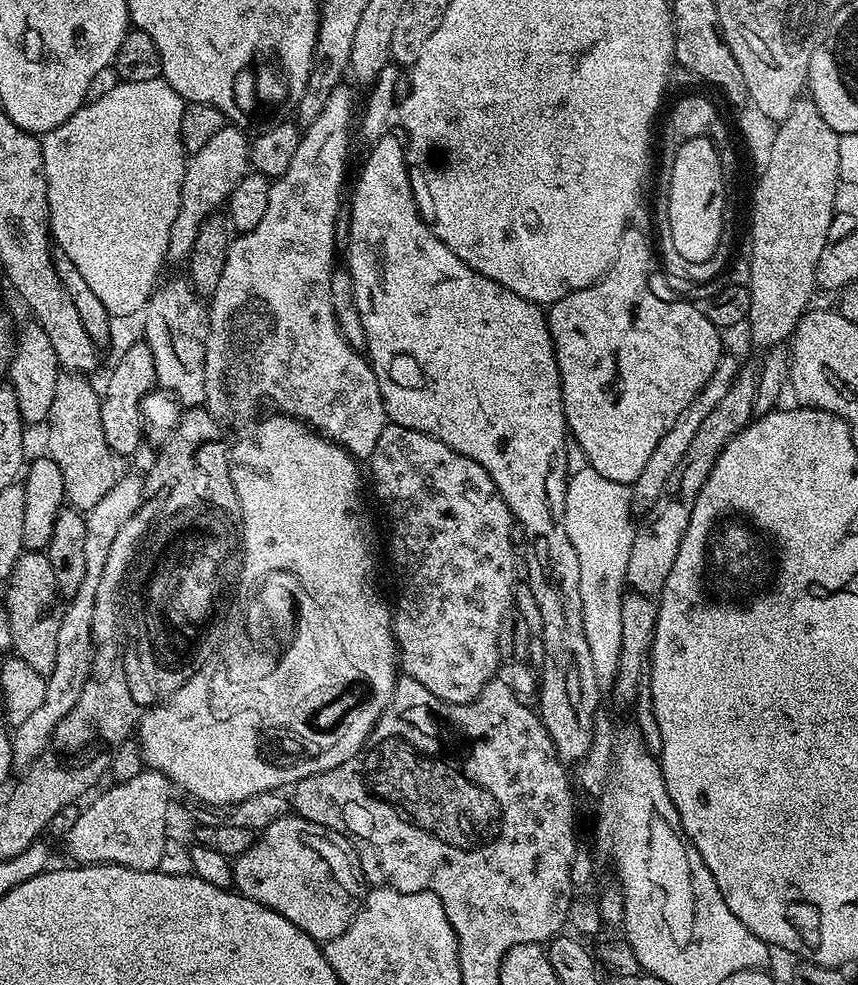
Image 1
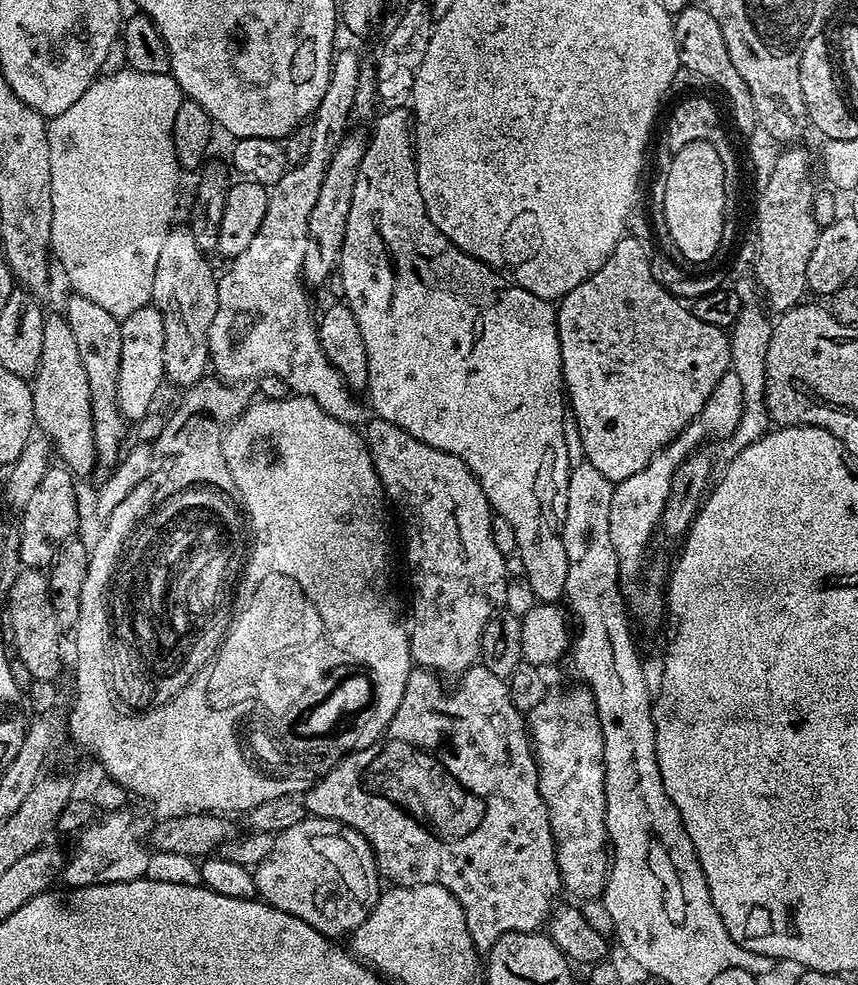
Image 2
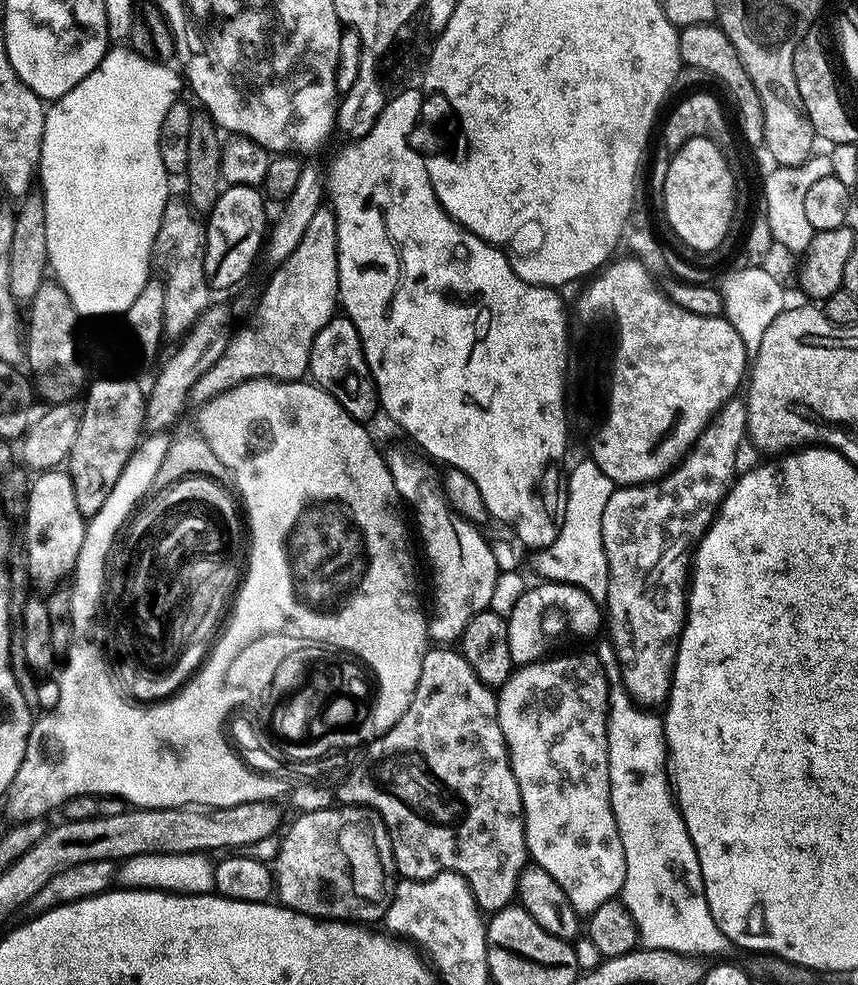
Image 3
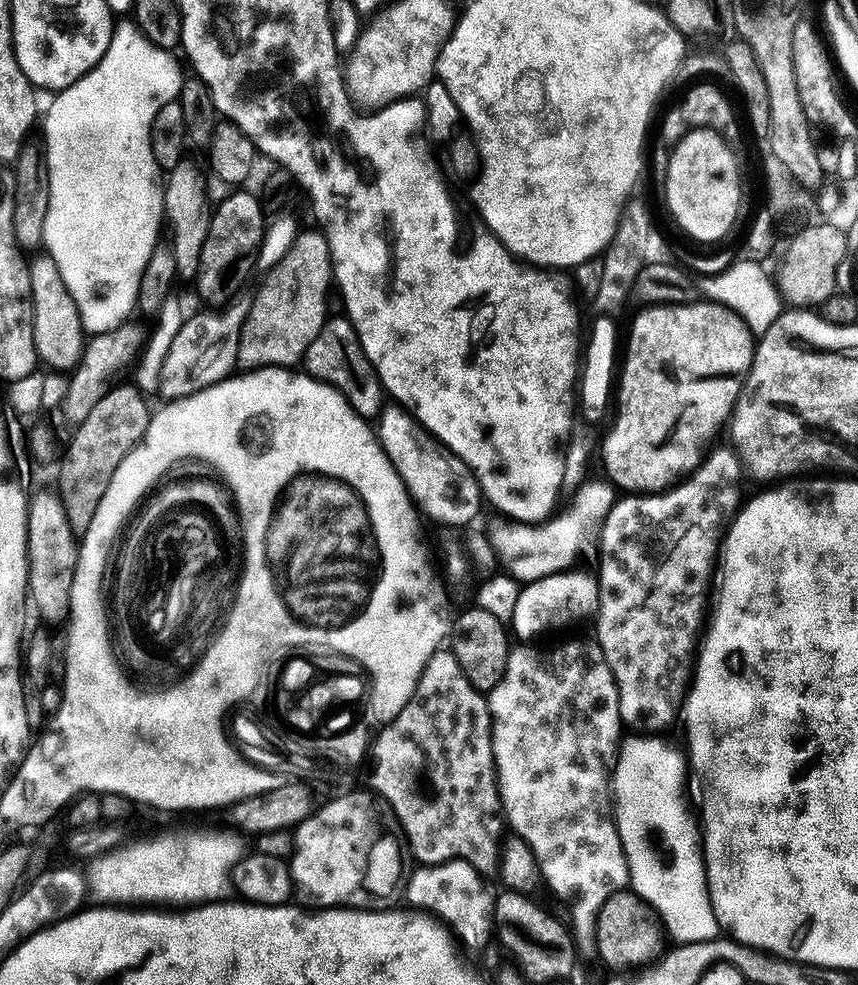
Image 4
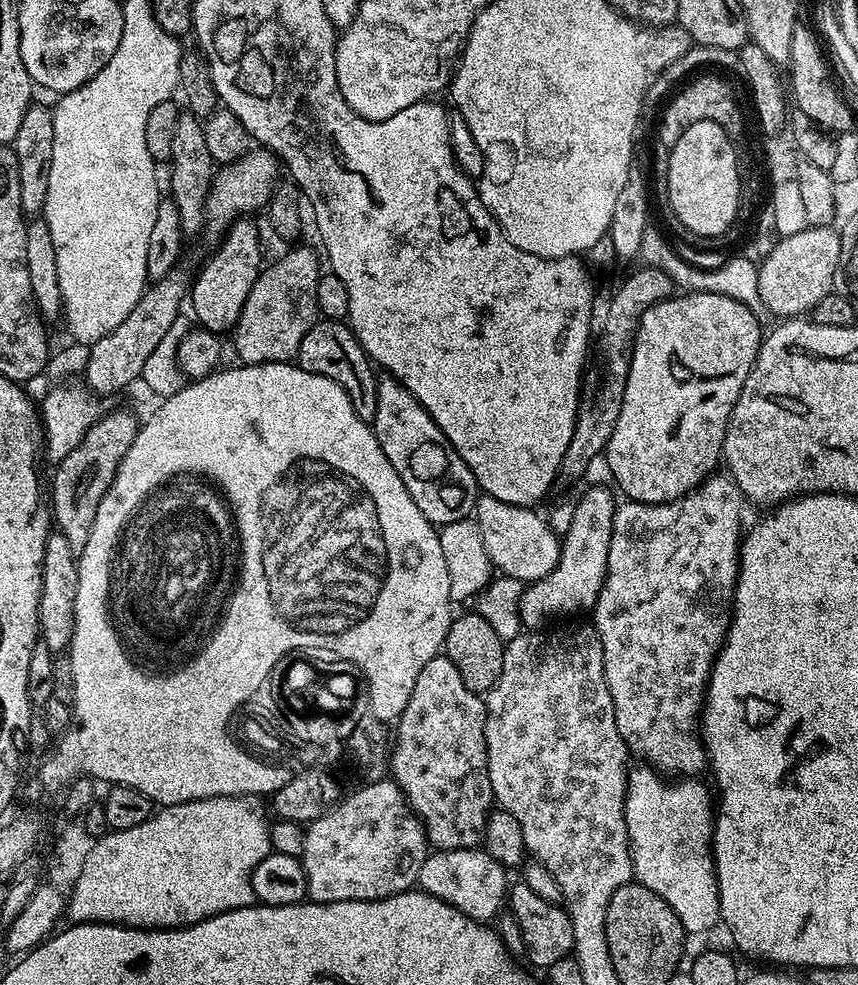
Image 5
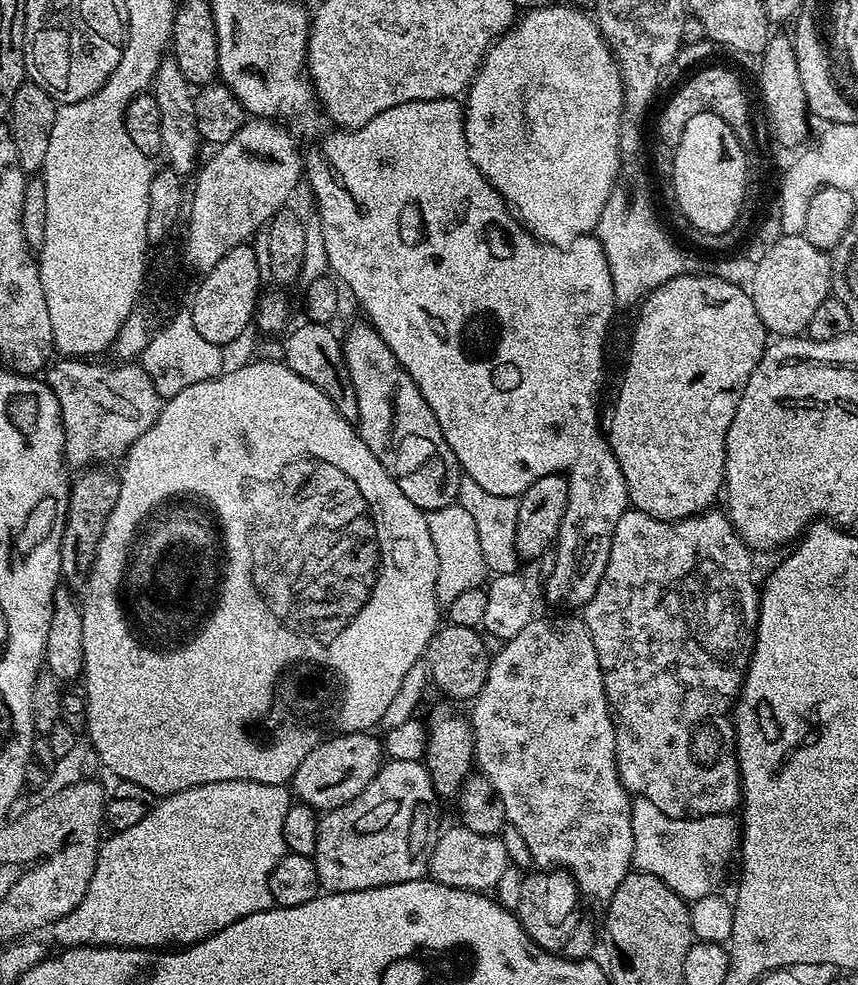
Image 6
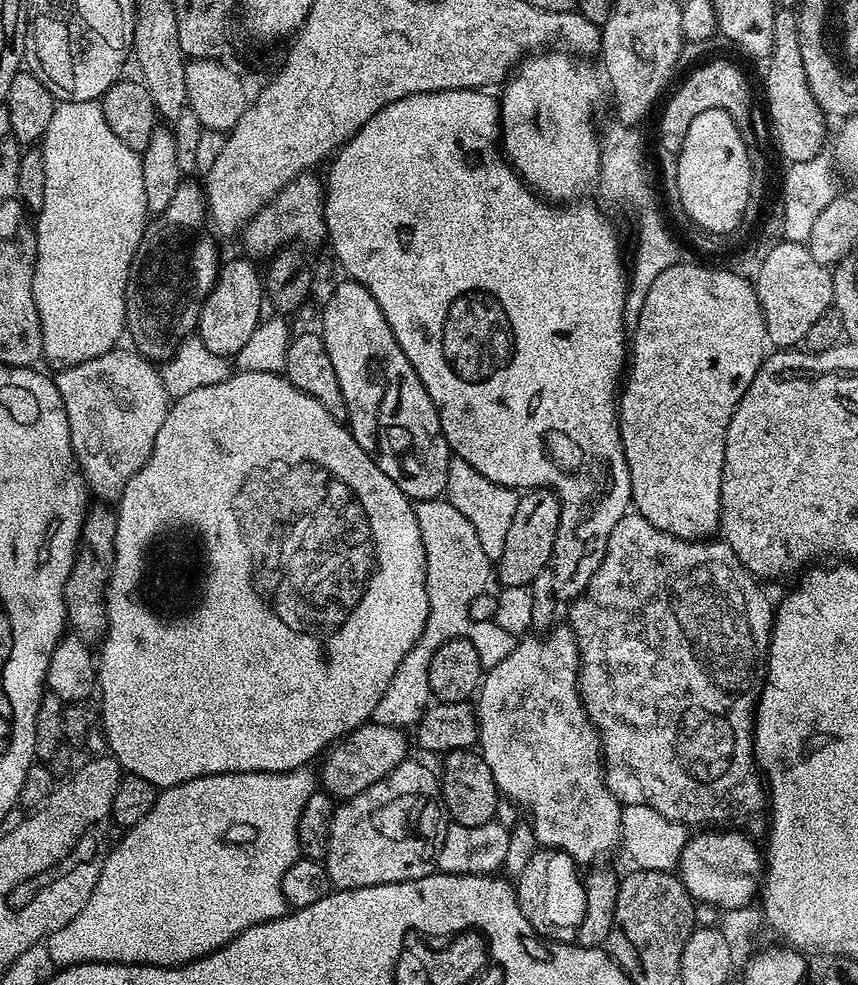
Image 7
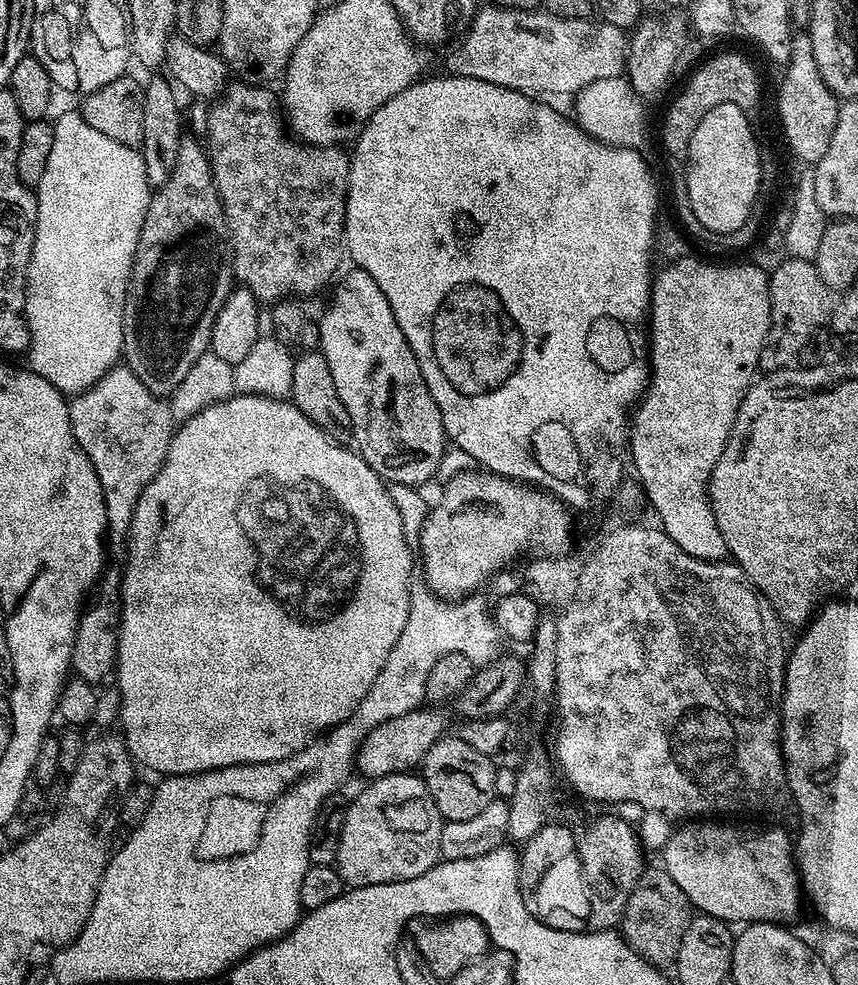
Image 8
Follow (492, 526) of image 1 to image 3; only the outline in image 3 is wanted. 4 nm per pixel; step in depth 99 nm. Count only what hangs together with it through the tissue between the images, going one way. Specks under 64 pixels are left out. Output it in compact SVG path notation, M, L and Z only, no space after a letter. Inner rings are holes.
M400 444L385 447L384 461L390 470L390 478L394 478L396 493L405 505L408 503L412 507L412 516L420 531L420 544L432 571L432 609L429 607L426 612L429 641L452 646L477 614L489 611L495 580L502 568L496 565L496 556L480 533L483 531L452 507L442 472L440 476L441 469L429 457L408 448Z

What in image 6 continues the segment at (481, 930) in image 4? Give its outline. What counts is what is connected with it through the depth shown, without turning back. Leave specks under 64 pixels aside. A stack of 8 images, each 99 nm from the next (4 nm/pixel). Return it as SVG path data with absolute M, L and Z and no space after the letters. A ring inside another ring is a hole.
M457 826L445 827L432 851L430 865L431 879L451 888L469 888L472 892L495 889L502 872L510 864L508 848L500 841L501 837L487 832L475 832L473 828Z

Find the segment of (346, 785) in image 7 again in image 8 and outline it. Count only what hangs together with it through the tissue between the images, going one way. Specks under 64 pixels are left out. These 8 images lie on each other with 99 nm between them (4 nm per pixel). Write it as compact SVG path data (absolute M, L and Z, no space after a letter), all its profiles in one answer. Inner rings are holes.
M421 706L402 714L402 718L390 718L390 722L374 726L374 730L370 730L370 734L366 734L366 738L355 749L355 771L361 772L365 776L363 779L368 782L399 772L411 773L415 769L412 767L415 764L417 767L423 761L430 746L434 746L436 741L445 735L444 727L447 726L448 720L440 712L443 711Z

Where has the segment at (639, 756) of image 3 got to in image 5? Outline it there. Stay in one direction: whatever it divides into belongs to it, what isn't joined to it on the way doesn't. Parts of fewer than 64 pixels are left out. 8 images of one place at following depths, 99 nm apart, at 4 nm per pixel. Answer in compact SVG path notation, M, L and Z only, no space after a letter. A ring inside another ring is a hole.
M651 766L639 767L629 771L628 793L624 795L635 879L654 890L678 914L685 933L704 932L721 923L713 855L713 801L708 801L708 792L699 779L680 778L673 782Z

